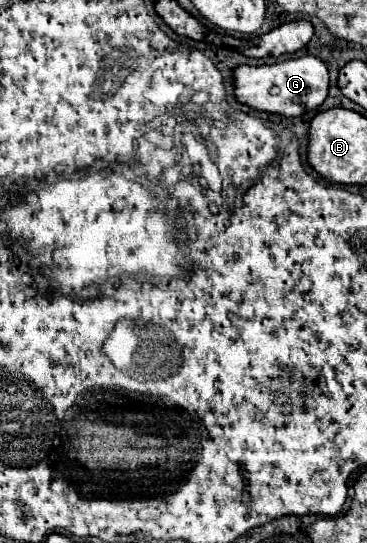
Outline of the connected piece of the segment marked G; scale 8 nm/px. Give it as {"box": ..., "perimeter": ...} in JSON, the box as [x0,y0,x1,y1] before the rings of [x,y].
{"box":[235,55,329,117],"perimeter":[[[305,55],[299,59],[289,59],[275,65],[239,65],[235,69],[235,97],[259,111],[277,113],[283,117],[303,115],[307,109],[317,109],[329,91],[329,71],[319,57]]]}

